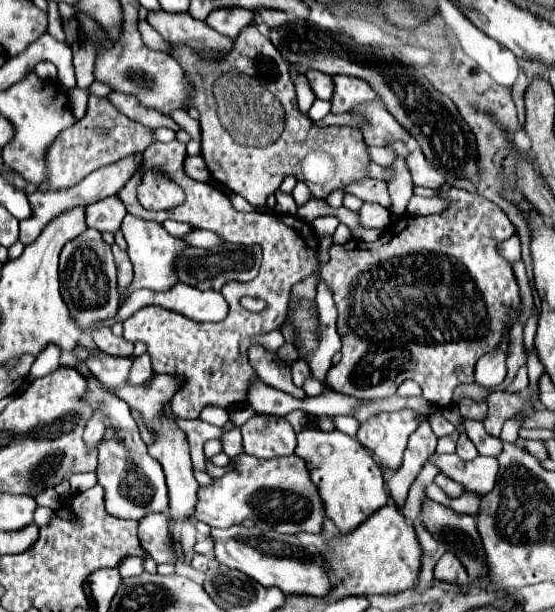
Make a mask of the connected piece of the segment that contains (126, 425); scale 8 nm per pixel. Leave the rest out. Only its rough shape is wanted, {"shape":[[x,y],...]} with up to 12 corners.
{"shape":[[86,377],[82,399],[116,439],[98,445],[108,513],[168,511],[162,467],[128,403]]}

